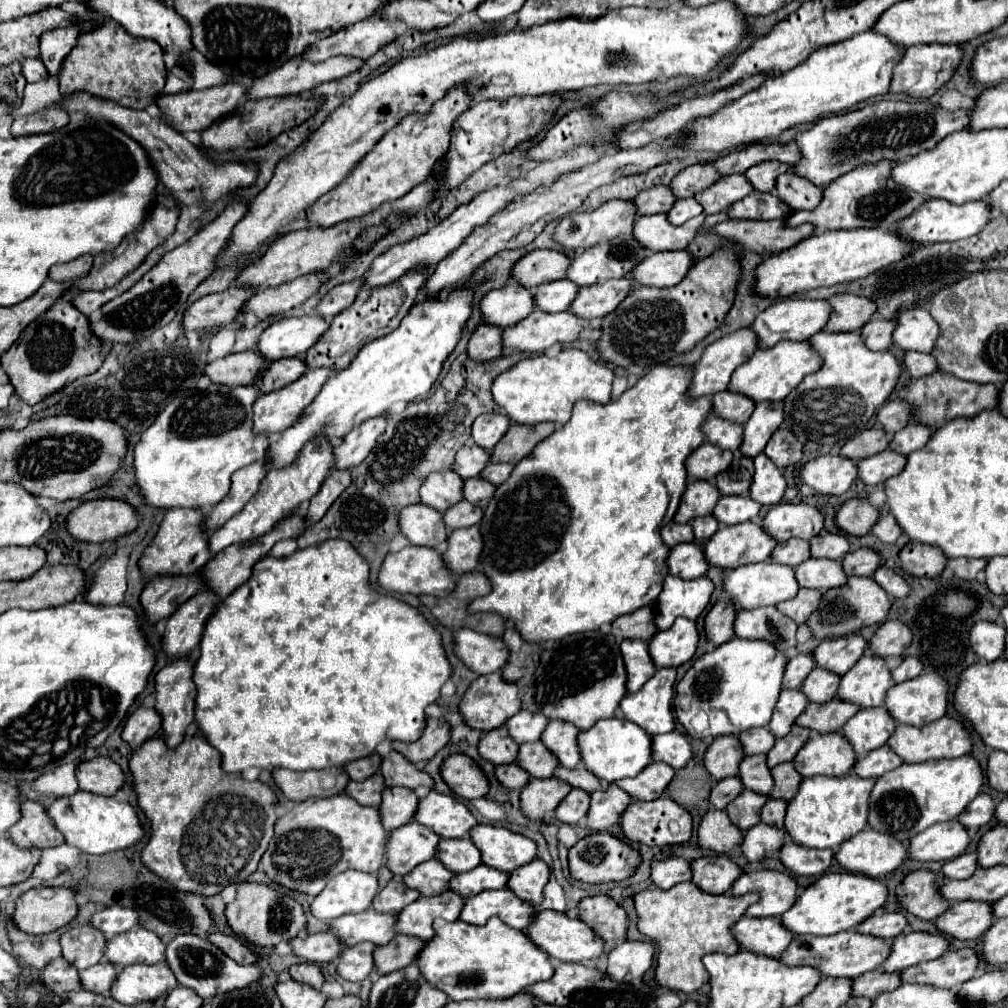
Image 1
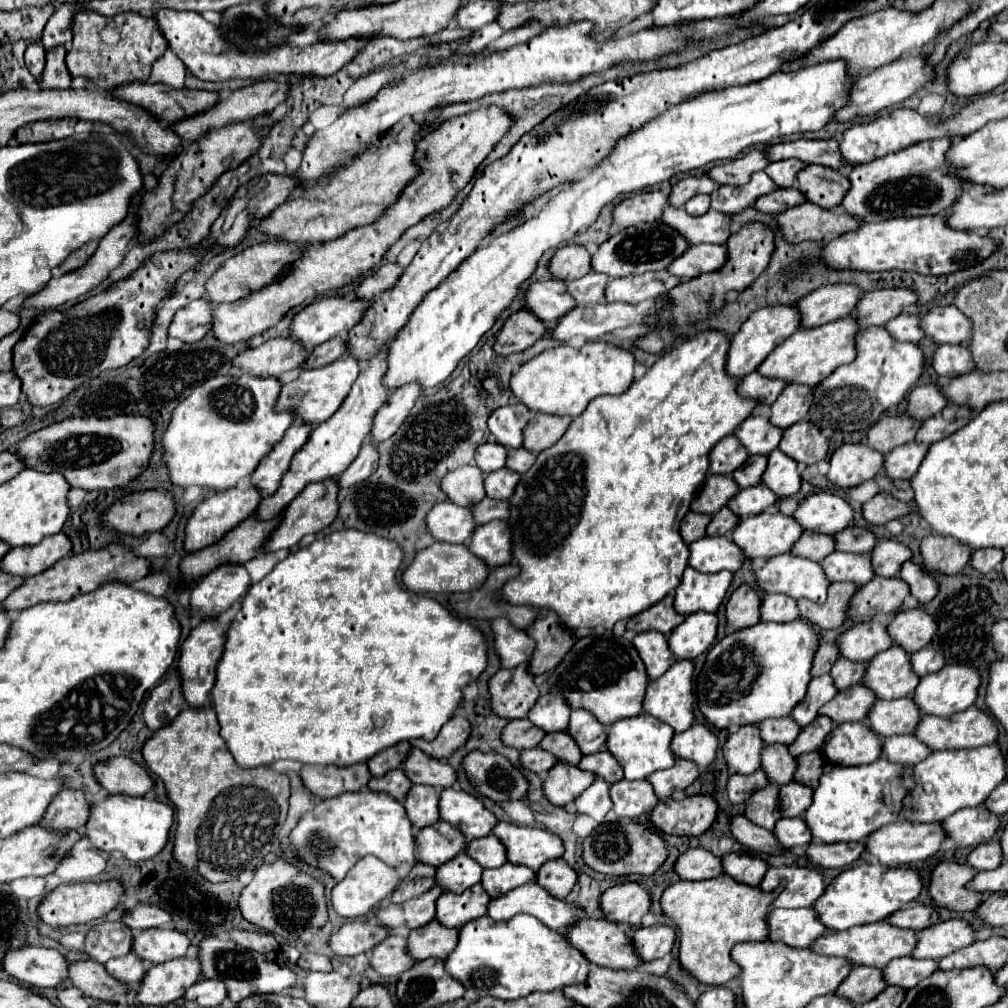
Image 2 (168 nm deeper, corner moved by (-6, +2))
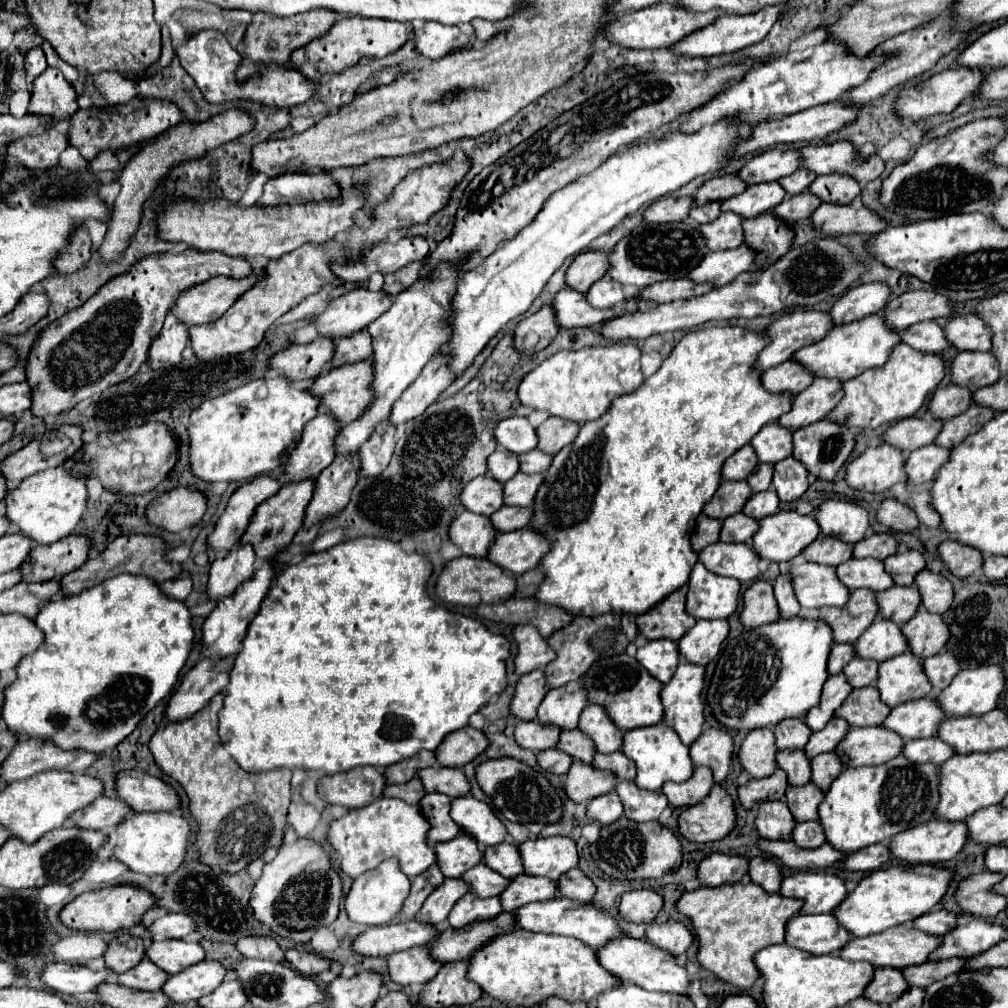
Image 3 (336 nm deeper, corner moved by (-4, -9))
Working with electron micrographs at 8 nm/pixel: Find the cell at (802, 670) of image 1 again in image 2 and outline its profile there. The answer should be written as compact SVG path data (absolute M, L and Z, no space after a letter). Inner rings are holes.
M822 642L822 644L818 646L818 650L816 650L816 654L814 654L814 662L812 662L812 670L810 670L812 678L826 674L826 672L830 670L830 666L836 662L836 658L838 658L838 648L836 648L836 644L826 644L826 642Z

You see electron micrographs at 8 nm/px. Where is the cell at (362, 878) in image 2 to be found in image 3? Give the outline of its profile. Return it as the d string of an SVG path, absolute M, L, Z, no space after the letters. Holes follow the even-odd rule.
M396 857L386 859L386 861L382 861L380 867L366 871L358 879L354 879L350 893L346 897L348 917L352 921L364 923L364 925L386 925L396 917L396 913L400 913L408 893L410 893L410 879L400 871Z

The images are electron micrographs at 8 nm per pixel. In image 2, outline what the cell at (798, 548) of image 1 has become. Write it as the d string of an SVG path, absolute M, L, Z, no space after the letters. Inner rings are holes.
M804 530L798 542L790 550L794 556L804 556L814 562L822 562L830 552L834 552L834 538L826 534L818 534L812 530Z

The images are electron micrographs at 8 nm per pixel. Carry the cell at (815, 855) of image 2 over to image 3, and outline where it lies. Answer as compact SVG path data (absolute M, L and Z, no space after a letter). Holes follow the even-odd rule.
M870 845L856 853L850 853L842 863L850 871L876 871L890 859L888 845Z

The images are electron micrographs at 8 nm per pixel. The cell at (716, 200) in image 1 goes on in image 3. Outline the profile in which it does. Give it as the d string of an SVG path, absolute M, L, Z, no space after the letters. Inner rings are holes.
M778 181L750 185L742 195L722 201L722 211L734 211L736 215L750 219L764 211L774 209L776 205L780 205L780 201L786 199L786 195L788 193L784 191L784 187Z

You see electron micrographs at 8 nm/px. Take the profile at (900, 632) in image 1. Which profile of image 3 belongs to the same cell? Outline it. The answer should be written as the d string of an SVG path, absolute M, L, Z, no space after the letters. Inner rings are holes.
M920 611L920 615L914 615L904 627L904 635L908 637L908 649L918 657L930 657L942 651L942 647L948 643L948 623L940 615L932 615L926 611Z

